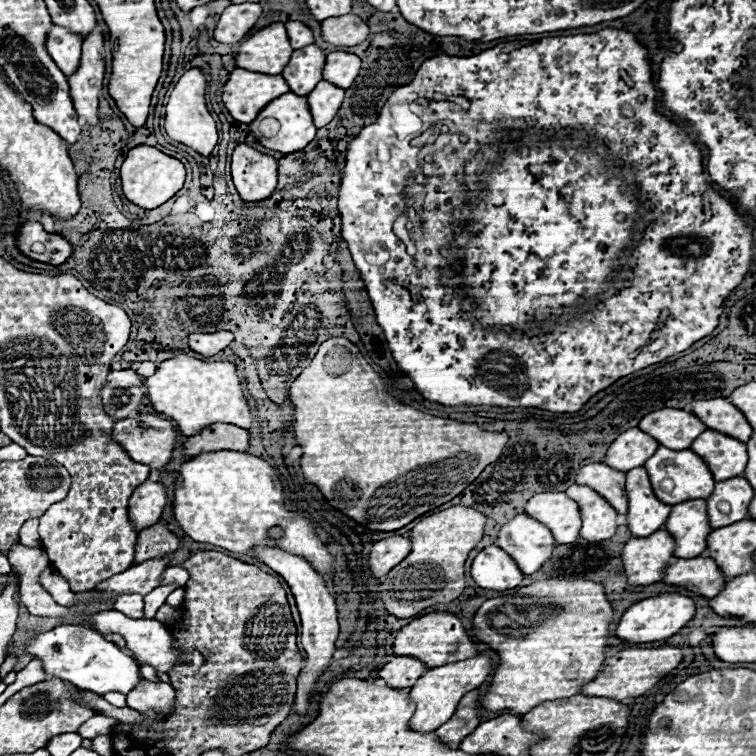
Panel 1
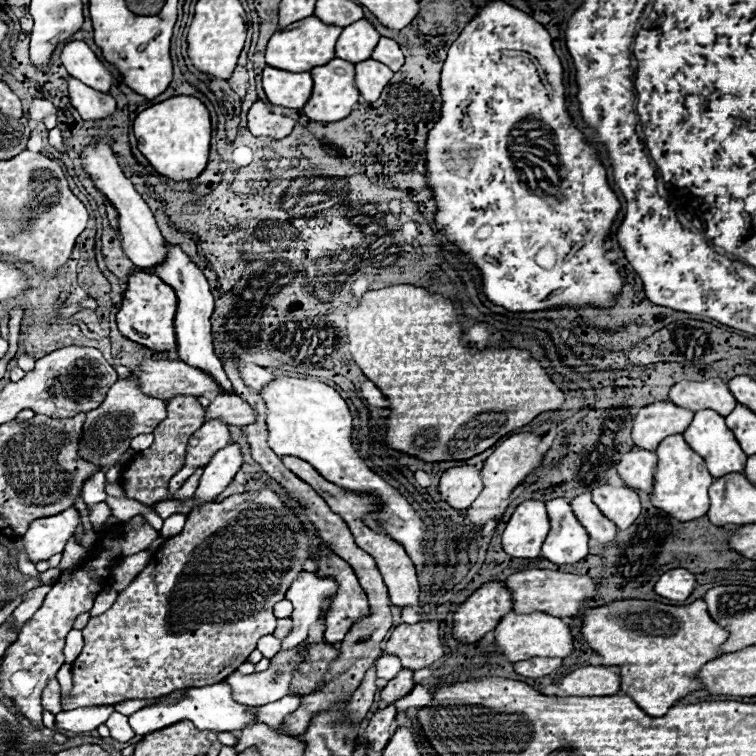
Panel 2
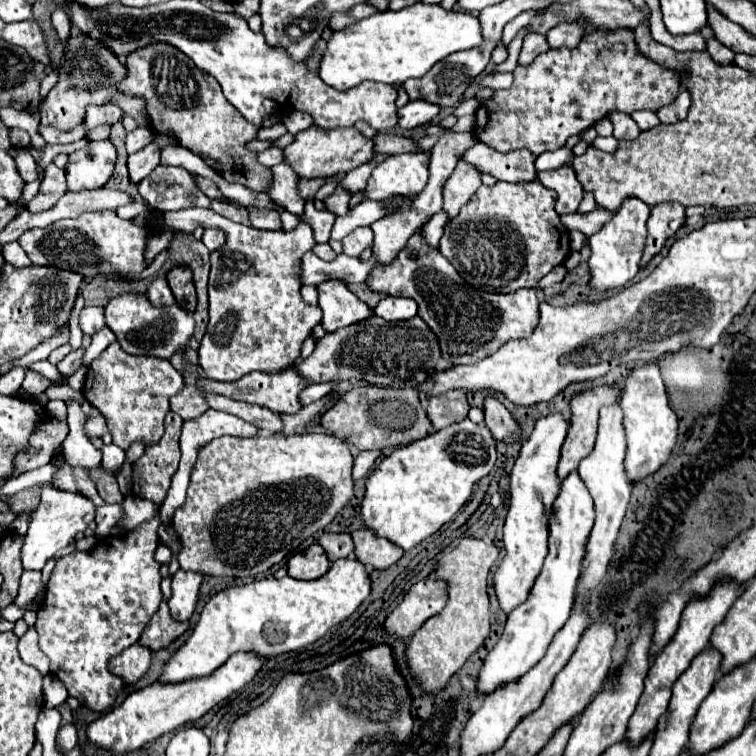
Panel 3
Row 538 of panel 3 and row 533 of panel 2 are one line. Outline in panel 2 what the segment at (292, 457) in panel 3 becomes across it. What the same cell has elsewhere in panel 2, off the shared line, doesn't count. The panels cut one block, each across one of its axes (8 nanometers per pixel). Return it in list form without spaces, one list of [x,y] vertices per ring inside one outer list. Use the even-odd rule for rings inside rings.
[[[268,488],[258,492],[246,492],[246,494],[234,494],[224,498],[222,502],[210,502],[192,512],[186,520],[186,526],[180,534],[166,540],[166,544],[150,558],[148,566],[136,576],[136,580],[118,594],[114,606],[106,610],[102,616],[90,618],[84,634],[84,648],[80,656],[72,662],[72,690],[68,698],[62,698],[62,710],[70,708],[82,708],[82,706],[106,706],[106,704],[118,704],[122,700],[146,700],[146,698],[158,698],[170,694],[174,688],[186,688],[186,686],[208,686],[222,682],[226,676],[230,676],[240,664],[246,662],[246,658],[256,650],[256,642],[272,634],[276,628],[276,616],[272,612],[274,604],[280,602],[292,584],[292,580],[302,572],[302,562],[312,558],[310,538],[298,518],[292,514],[290,508],[284,506],[284,500]]]

